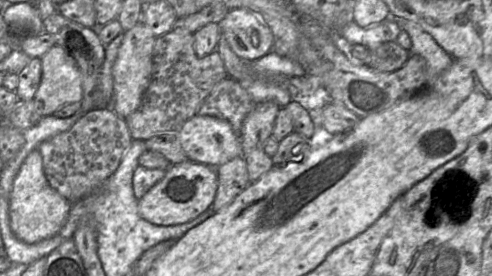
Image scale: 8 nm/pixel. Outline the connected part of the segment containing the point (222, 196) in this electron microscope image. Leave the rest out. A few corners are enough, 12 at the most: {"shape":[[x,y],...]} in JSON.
{"shape":[[242,156],[217,167],[213,209],[229,205],[250,184]]}

